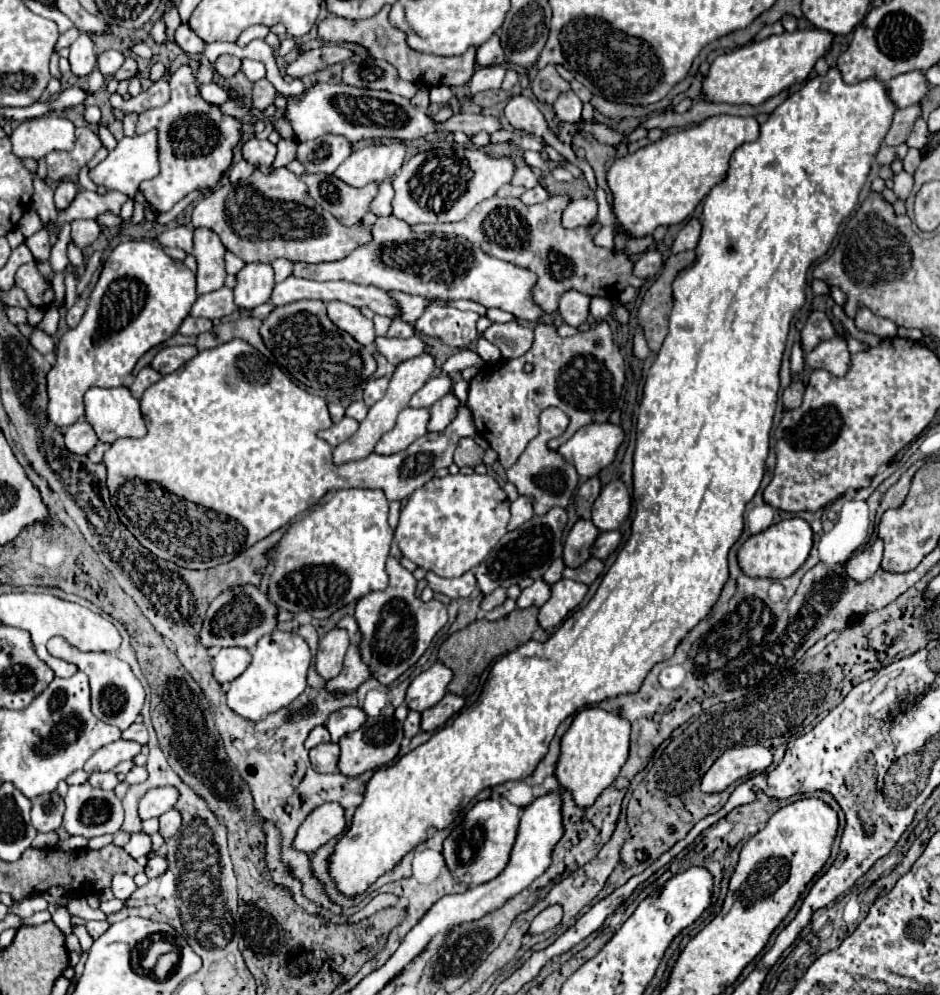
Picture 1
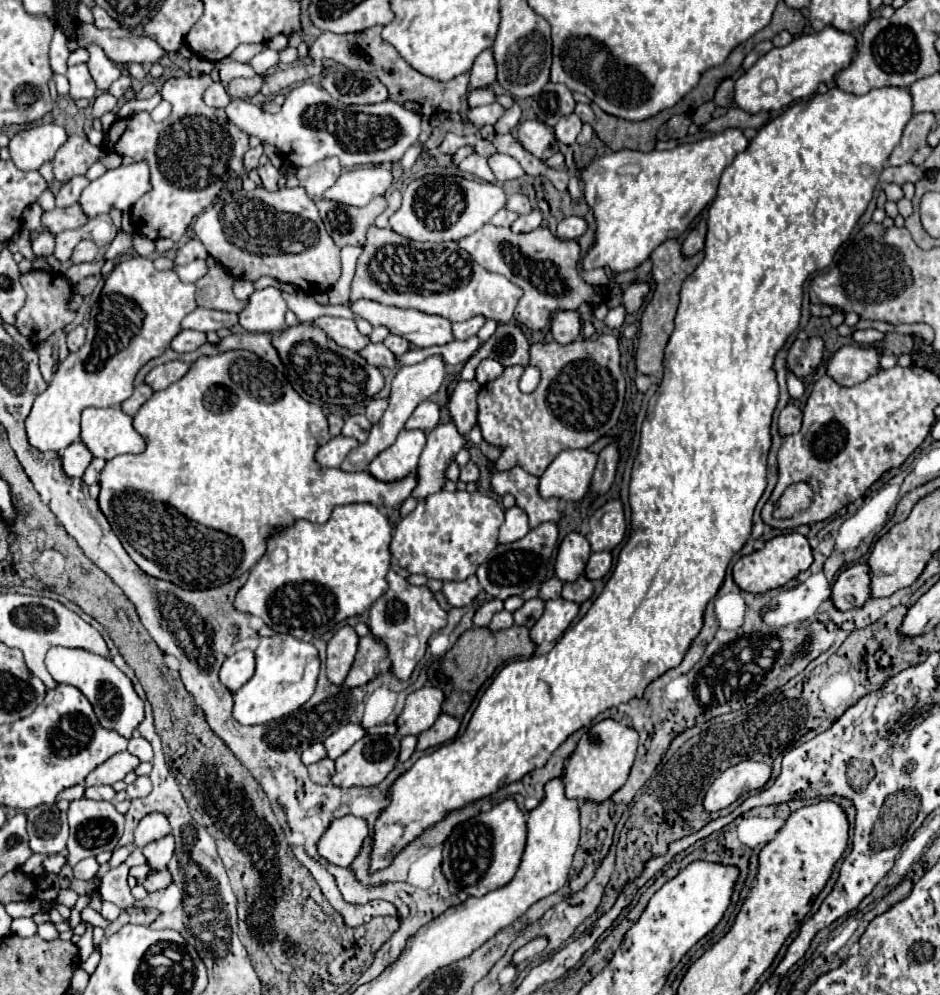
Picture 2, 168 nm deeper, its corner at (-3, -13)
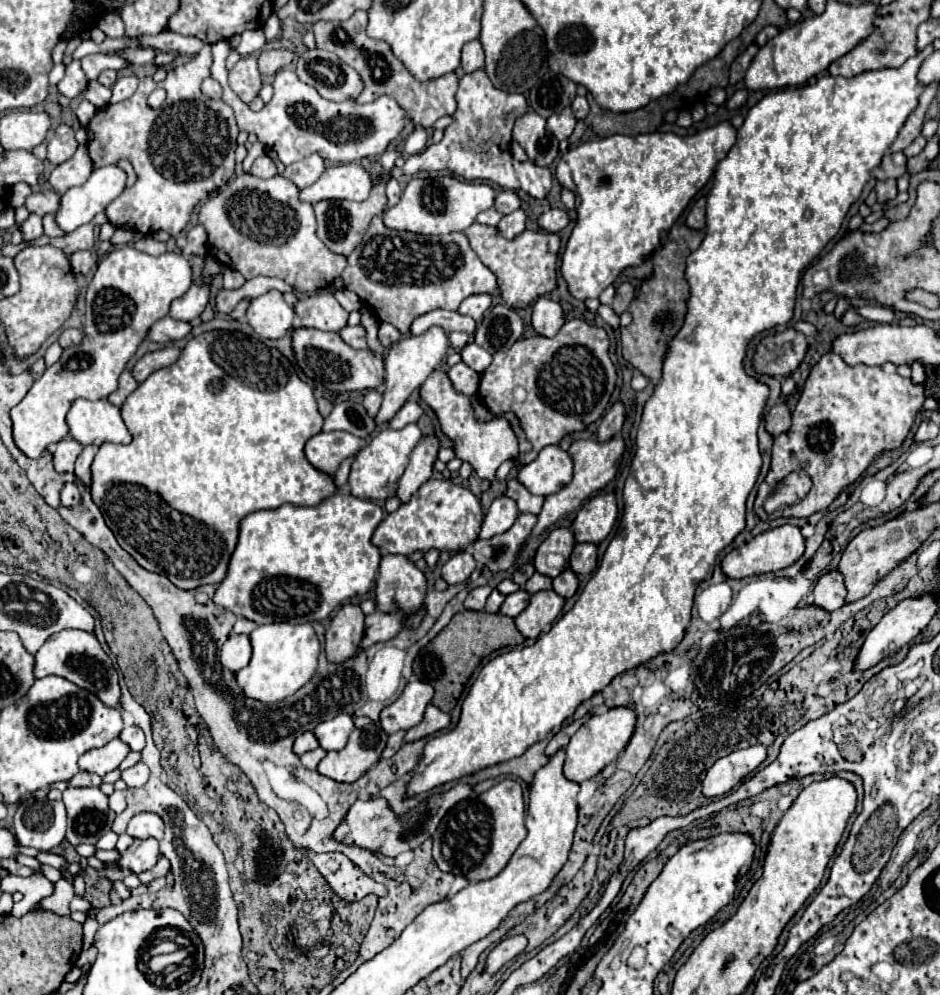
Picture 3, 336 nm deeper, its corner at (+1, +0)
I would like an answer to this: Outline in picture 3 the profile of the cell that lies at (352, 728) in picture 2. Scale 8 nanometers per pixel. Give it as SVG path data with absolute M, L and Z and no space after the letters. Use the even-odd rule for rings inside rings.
M338 714L336 718L316 726L314 734L324 750L342 750L350 732L354 730L354 720L350 714Z

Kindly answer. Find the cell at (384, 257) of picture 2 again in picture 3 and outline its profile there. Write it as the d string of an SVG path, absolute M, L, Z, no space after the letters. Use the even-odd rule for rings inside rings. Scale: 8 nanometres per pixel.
M374 216L364 240L348 256L344 286L372 306L380 322L392 322L402 334L410 332L412 318L434 310L456 310L472 294L500 294L498 278L470 248L464 232L422 236L384 226L382 216Z

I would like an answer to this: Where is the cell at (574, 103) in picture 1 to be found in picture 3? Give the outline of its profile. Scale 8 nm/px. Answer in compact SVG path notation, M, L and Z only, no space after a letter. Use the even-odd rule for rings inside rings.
M570 106L564 108L564 110L560 110L560 112L556 112L556 114L552 114L552 116L548 118L548 124L546 124L546 128L548 128L558 140L568 138L568 136L572 134L574 126L576 126L576 118L574 118L574 112L572 112Z

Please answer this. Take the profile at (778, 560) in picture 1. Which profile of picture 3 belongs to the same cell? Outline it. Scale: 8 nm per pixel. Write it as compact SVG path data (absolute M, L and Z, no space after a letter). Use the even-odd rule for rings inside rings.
M784 524L754 536L744 546L734 548L730 554L726 554L726 558L722 560L722 572L728 578L748 578L764 572L776 572L780 568L794 564L802 554L804 554L804 536L800 534L800 528L792 524Z

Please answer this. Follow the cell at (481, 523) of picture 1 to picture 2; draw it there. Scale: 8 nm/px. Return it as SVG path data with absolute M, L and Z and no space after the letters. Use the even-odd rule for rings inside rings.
M442 489L418 501L416 509L396 525L390 553L410 573L422 573L428 579L440 581L464 581L476 573L478 565L498 545L498 529L502 523L504 509L496 499L480 491L450 493Z

